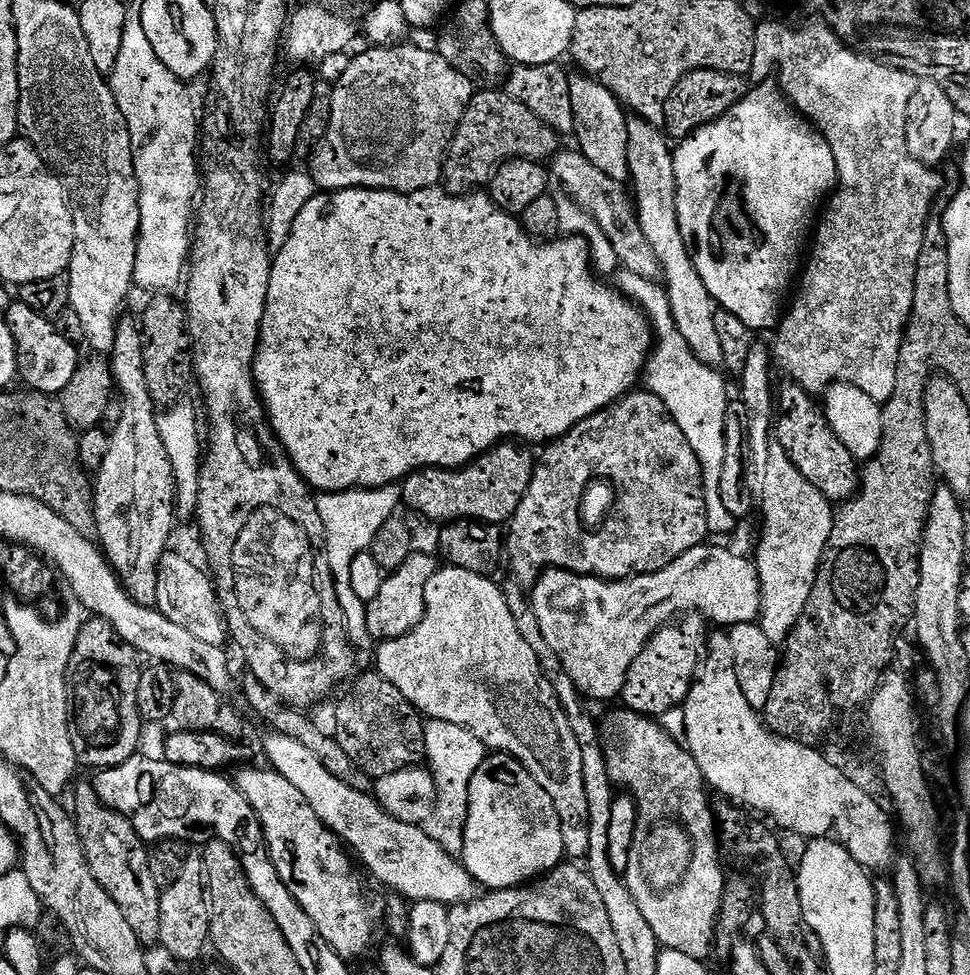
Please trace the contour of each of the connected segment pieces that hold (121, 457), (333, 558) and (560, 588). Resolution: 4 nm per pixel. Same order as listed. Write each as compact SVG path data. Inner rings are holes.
M128 314L121 315L116 333L114 334L114 342L110 353L110 363L112 365L112 382L115 391L118 393L118 408L120 404L120 417L116 420L116 429L111 429L108 441L110 442L110 450L106 450L106 462L102 462L100 467L94 472L94 511L96 513L95 535L100 535L98 539L99 547L102 549L103 556L112 565L112 569L116 572L116 577L120 579L120 584L124 587L124 591L130 594L132 600L136 600L145 608L156 608L158 602L158 570L160 569L160 560L164 557L164 553L169 551L170 544L168 539L172 536L172 523L178 520L176 511L176 479L174 478L174 470L170 466L170 454L166 454L166 446L162 446L162 434L158 430L158 409L156 403L150 398L150 390L146 390L146 370L144 369L144 333L135 319L131 320Z
M387 484L381 488L355 488L349 492L326 492L316 496L318 518L322 518L324 527L324 547L328 554L330 570L336 583L336 593L342 606L344 628L348 631L348 643L357 649L373 643L370 630L366 626L368 605L350 586L350 566L354 566L354 558L358 554L369 551L374 542L374 534L382 530L382 522L397 515L402 504L402 488L400 484Z
M705 542L698 545L694 550L686 550L686 554L682 554L682 558L670 562L670 566L666 566L657 572L631 576L629 580L600 580L596 576L580 576L576 572L566 572L562 568L551 567L541 572L539 578L536 579L536 585L530 590L532 609L534 614L538 614L538 626L542 626L542 634L546 638L550 650L554 650L554 654L560 659L560 665L566 670L568 677L574 681L577 690L587 697L589 701L612 702L615 696L617 699L623 693L630 666L634 662L634 658L638 658L638 654L647 646L650 637L660 631L661 628L671 625L677 618L697 612L706 617L711 623L713 620L716 626L733 626L753 622L761 615L760 574L756 571L755 563L749 557L747 560L744 556L735 556L732 551L731 547L718 548L711 543Z

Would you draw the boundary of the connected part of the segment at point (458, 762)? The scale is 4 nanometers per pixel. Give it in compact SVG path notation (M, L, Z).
M428 720L425 723L424 756L436 783L436 800L433 802L429 817L422 823L422 827L428 832L430 838L451 854L460 854L464 851L464 827L468 821L470 782L478 766L482 766L485 755L486 749L483 742L474 738L470 730L454 722Z

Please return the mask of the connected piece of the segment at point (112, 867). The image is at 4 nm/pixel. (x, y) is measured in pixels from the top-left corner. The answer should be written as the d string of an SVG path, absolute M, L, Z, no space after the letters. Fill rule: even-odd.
M77 783L76 797L70 803L70 812L76 822L76 829L84 847L90 870L94 878L114 898L118 910L126 918L126 923L138 934L138 942L145 946L159 945L162 920L160 918L160 897L162 890L154 882L150 871L149 845L134 830L134 826L122 814L108 808L100 801L91 783Z

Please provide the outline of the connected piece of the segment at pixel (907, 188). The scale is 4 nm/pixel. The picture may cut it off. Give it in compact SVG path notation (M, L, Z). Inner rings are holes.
M764 22L757 27L756 41L754 42L754 66L750 73L751 79L756 82L768 82L774 77L781 92L788 97L789 104L811 122L816 131L821 132L834 150L836 163L836 179L838 181L834 195L827 205L828 213L819 217L814 228L816 245L812 248L812 257L807 257L802 268L802 275L798 280L800 293L792 304L792 309L783 313L782 319L775 329L776 348L774 344L774 360L777 365L784 367L787 379L791 383L799 384L813 394L827 393L833 384L852 384L858 390L870 394L870 398L887 402L894 394L894 386L898 386L898 364L900 362L900 343L904 341L904 334L908 331L908 319L914 306L914 278L918 270L918 254L922 254L922 242L930 217L933 215L932 203L936 200L936 187L940 180L935 176L929 165L918 162L906 146L906 106L910 106L910 98L914 94L918 80L913 73L903 72L888 62L881 62L871 56L865 56L842 43L831 28L823 22L808 22L803 26L789 26L784 22Z

